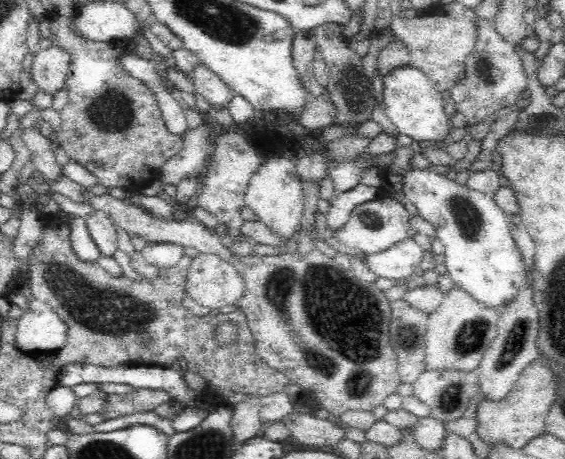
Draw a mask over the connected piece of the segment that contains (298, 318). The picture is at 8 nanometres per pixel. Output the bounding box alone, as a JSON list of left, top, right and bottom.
[93,179,402,422]

